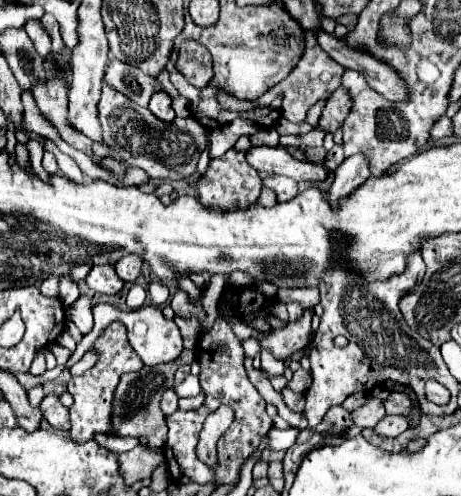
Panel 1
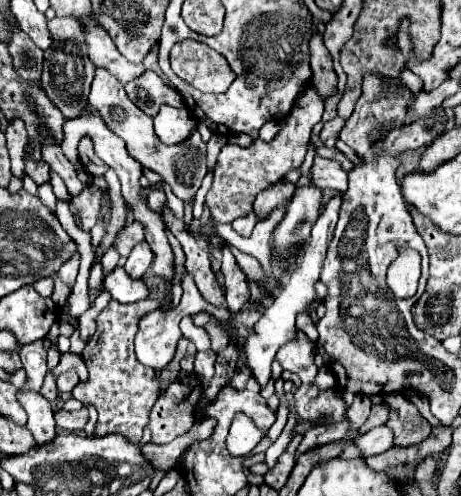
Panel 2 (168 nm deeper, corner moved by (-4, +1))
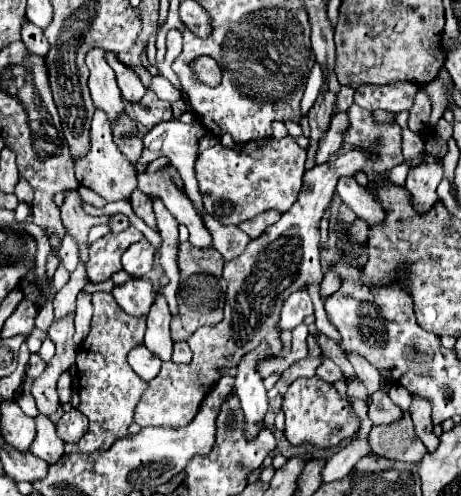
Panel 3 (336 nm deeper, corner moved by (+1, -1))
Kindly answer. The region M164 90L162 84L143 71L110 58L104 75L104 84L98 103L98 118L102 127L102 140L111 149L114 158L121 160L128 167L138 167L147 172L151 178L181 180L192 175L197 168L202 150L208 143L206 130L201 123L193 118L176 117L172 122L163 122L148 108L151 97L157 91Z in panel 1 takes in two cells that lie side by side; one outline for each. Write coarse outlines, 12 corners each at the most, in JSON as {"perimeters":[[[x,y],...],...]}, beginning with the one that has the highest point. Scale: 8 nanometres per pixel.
{"perimeters":[[[115,58],[107,62],[104,84],[132,103],[148,108],[157,78]],[[103,84],[102,140],[151,178],[181,180],[208,143],[193,118],[163,122]]]}

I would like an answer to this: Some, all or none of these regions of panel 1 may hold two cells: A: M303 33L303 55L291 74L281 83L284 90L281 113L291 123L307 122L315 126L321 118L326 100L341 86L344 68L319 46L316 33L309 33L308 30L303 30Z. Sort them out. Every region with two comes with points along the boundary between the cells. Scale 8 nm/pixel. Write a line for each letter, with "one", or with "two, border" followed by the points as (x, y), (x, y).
A: two, border (325, 100), (319, 100), (306, 113), (304, 121)

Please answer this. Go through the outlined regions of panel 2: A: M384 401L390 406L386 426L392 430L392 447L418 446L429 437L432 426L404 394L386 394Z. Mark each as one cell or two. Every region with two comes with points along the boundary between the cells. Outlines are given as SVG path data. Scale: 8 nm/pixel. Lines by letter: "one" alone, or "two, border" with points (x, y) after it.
A: one

